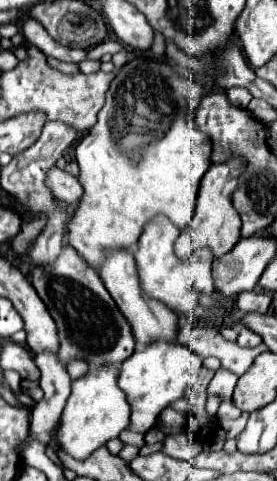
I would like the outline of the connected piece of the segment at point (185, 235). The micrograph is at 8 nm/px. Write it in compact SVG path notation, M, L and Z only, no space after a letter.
M230 159L222 165L212 165L208 169L208 175L204 175L200 183L200 195L196 199L196 209L190 225L186 231L180 233L176 239L176 257L188 259L188 255L200 247L208 247L212 255L218 259L220 255L226 255L238 241L240 241L240 215L232 207L232 191L238 187L238 175L246 169L246 163L242 159Z

